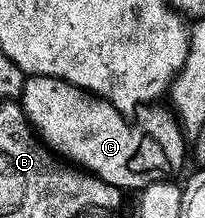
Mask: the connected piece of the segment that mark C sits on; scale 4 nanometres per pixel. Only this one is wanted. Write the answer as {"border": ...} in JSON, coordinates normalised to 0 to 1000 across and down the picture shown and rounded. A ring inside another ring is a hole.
{"border":[[[151,344],[107,399],[98,482],[127,509],[151,578],[229,670],[517,839],[561,844],[566,858],[610,872],[683,872],[727,839],[844,812],[844,794],[868,784],[898,743],[902,697],[907,711],[917,697],[912,656],[907,670],[898,661],[902,610],[873,546],[834,509],[824,518],[810,500],[780,495],[785,482],[771,477],[688,491],[629,550],[620,528],[580,514],[537,468],[434,436],[380,394],[293,372],[288,358]]]}

